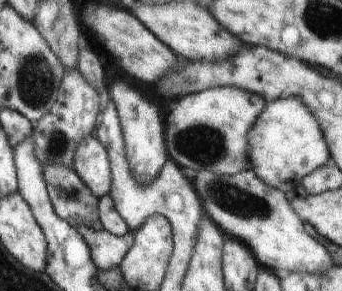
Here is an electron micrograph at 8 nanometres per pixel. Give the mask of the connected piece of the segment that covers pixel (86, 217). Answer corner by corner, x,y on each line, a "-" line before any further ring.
48,165
44,169
44,181
48,185
48,197
50,197
50,203
54,207
54,213
60,217
60,219
68,219
72,217
74,219
74,225
76,223
82,223
86,227
90,227
92,221
98,219
98,197
92,195
92,191
88,191
88,185
80,179
80,175
76,175
74,169
68,169
64,165

